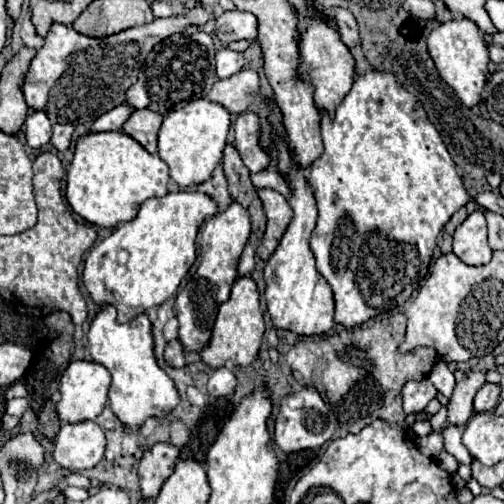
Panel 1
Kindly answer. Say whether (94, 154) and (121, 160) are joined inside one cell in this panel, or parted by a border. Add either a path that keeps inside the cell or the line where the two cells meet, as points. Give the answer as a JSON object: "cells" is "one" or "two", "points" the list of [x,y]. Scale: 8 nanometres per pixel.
{"cells":"one","points":[[112,151]]}

